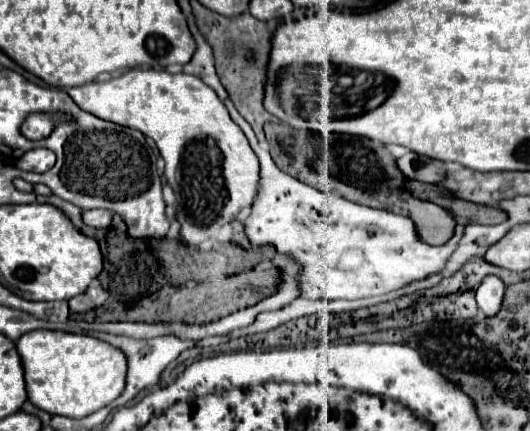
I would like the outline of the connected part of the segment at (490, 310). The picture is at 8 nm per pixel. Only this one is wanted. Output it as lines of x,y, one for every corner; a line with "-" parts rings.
485,277
483,285
477,289
477,305
485,317
495,317
501,311
503,301
503,281
499,277

